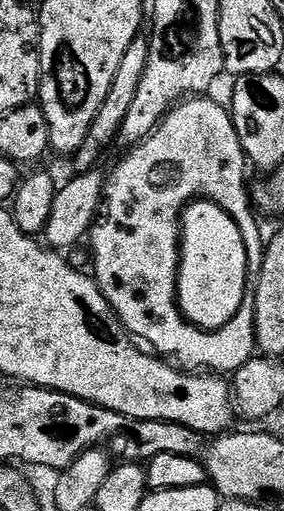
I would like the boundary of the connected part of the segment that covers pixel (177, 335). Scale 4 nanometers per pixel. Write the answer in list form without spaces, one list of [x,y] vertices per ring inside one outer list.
[[[194,95],[170,109],[169,114],[157,124],[157,130],[154,131],[145,141],[139,145],[134,145],[128,150],[129,153],[113,170],[108,170],[105,179],[105,195],[103,198],[103,208],[100,210],[99,216],[89,231],[87,238],[88,244],[93,244],[93,269],[92,276],[95,278],[97,286],[101,288],[101,293],[107,299],[107,303],[111,303],[111,307],[117,312],[117,317],[125,324],[126,333],[132,335],[138,342],[144,343],[154,354],[160,355],[162,358],[168,359],[172,364],[180,367],[185,371],[204,371],[209,375],[232,375],[236,373],[239,367],[243,367],[243,363],[247,363],[255,356],[257,349],[257,336],[255,335],[255,288],[249,287],[243,299],[242,306],[239,307],[238,314],[222,329],[205,330],[193,325],[181,313],[181,309],[177,302],[177,275],[180,267],[181,259],[181,215],[189,203],[198,199],[206,201],[214,201],[223,211],[227,212],[231,219],[238,224],[242,230],[246,251],[248,253],[248,278],[255,281],[261,270],[261,263],[264,257],[265,235],[262,235],[260,227],[257,225],[258,214],[255,212],[255,206],[251,200],[251,189],[247,184],[245,186],[245,169],[247,170],[247,162],[245,152],[243,151],[243,143],[239,143],[239,135],[235,131],[235,123],[233,122],[233,114],[228,108],[225,109],[217,101],[212,101],[209,95]]]

